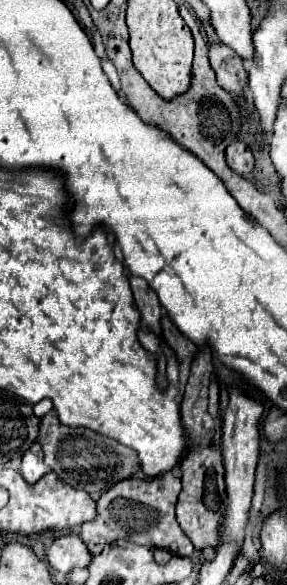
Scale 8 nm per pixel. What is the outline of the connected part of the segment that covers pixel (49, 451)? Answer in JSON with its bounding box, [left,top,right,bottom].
[38,411,138,495]

